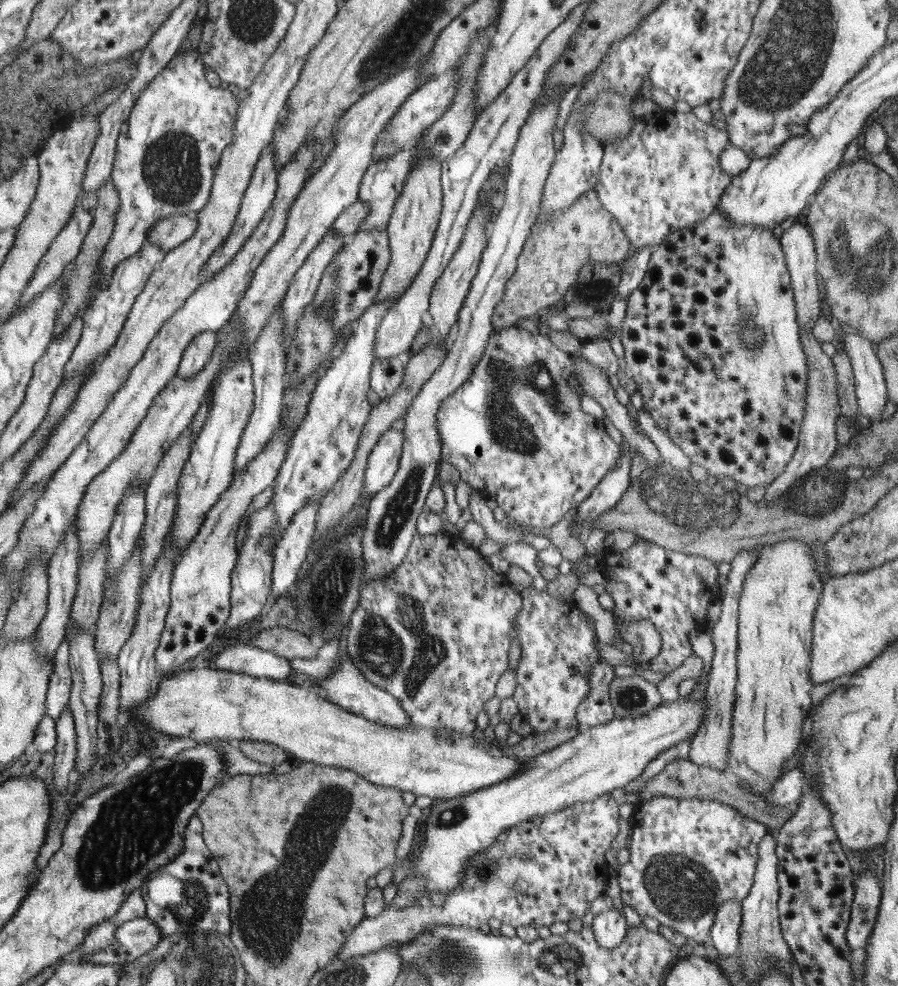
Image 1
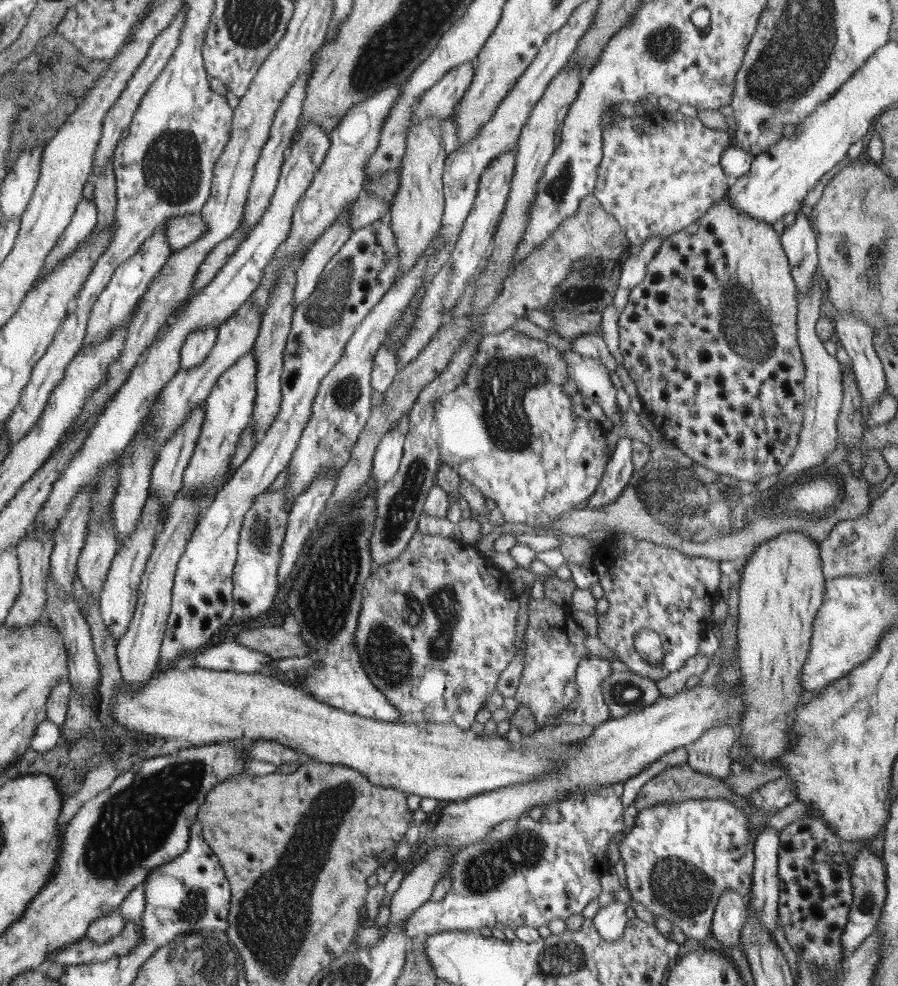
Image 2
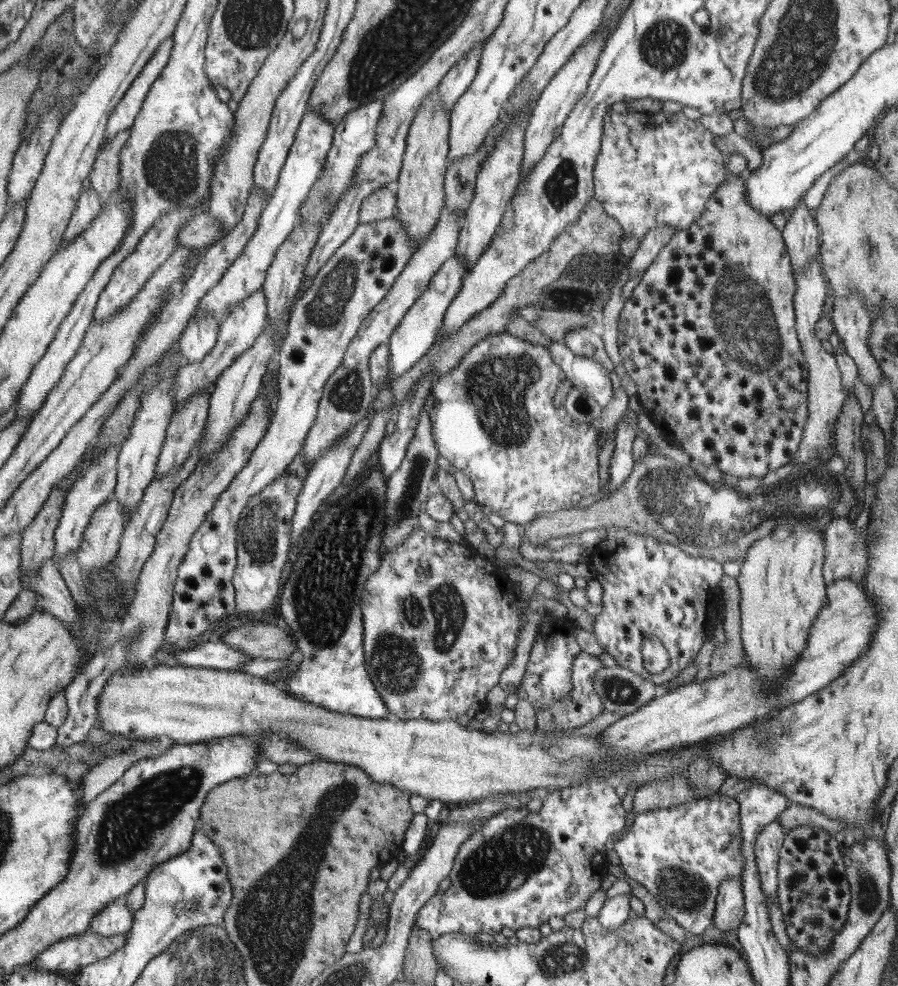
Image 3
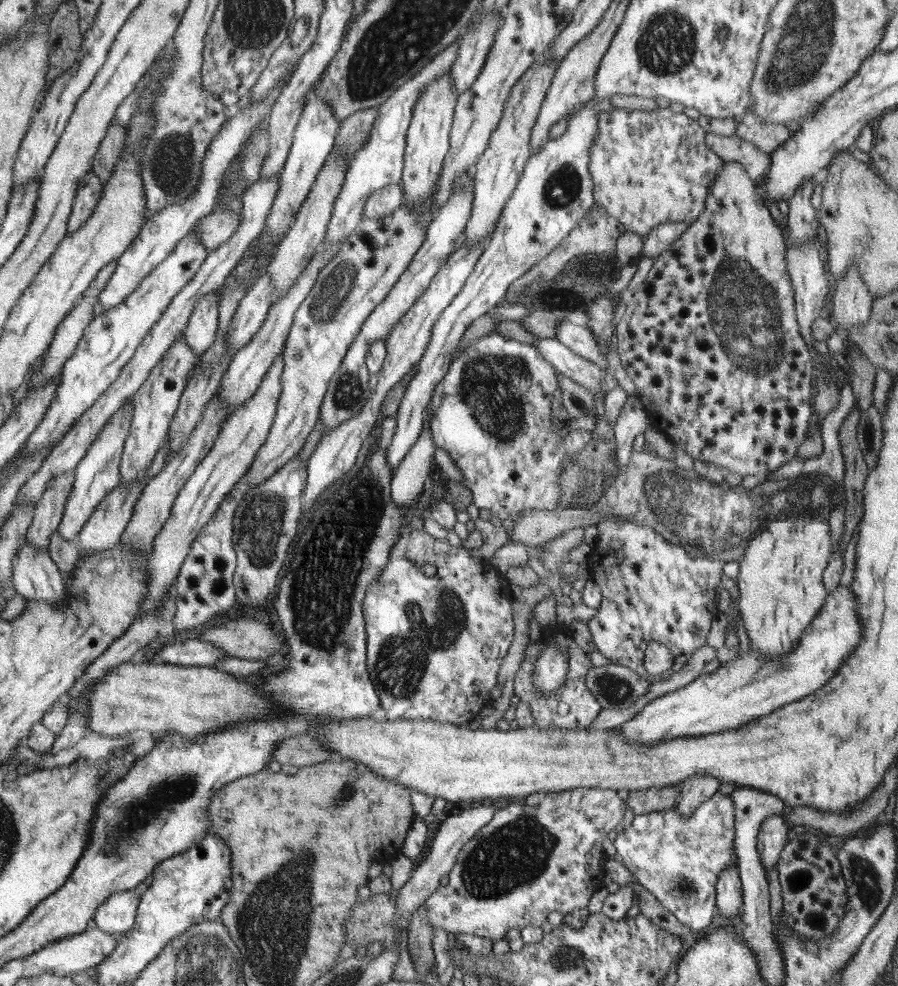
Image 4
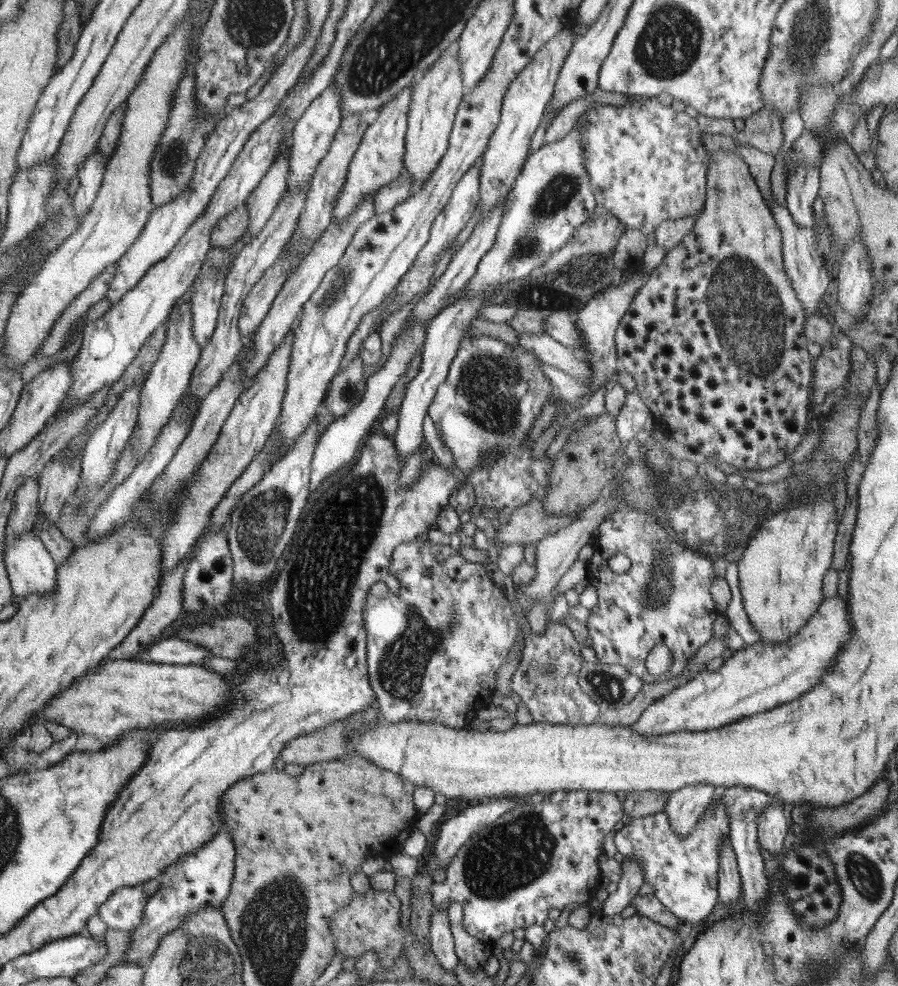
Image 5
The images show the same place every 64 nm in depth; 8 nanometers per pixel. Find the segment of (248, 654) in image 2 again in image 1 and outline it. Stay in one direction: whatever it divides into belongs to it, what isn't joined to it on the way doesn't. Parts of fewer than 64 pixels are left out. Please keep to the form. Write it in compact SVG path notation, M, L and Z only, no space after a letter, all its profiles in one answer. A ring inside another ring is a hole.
M230 646L211 658L209 668L219 671L232 671L258 678L272 678L285 681L293 671L291 662L272 651L260 650L254 646Z

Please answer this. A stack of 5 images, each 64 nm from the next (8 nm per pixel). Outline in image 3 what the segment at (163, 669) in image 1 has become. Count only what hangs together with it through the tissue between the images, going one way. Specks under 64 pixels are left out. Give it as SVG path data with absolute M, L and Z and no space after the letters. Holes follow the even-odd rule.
M392 217L360 223L351 237L319 270L313 285L295 302L287 336L279 349L279 400L267 433L242 472L222 493L206 520L191 538L187 556L179 566L174 602L168 622L170 646L191 648L210 628L235 610L233 575L237 566L238 526L241 514L255 494L263 492L285 472L294 456L303 448L307 434L319 413L324 385L342 364L348 345L371 310L383 300L414 254L402 221Z

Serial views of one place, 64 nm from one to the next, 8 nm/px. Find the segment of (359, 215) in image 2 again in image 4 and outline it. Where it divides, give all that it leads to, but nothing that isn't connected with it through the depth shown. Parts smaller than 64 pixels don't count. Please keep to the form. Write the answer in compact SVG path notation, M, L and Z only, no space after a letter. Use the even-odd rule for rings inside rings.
M401 183L385 186L375 190L367 198L367 204L363 208L363 217L366 219L382 219L392 215L404 202Z

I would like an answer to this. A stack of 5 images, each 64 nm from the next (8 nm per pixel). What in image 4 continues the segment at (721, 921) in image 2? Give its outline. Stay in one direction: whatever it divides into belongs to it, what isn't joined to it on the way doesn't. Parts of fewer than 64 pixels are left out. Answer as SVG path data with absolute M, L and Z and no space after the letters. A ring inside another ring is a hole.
M731 864L720 874L718 880L718 906L722 918L734 918L741 914L743 894L741 878L736 864Z

